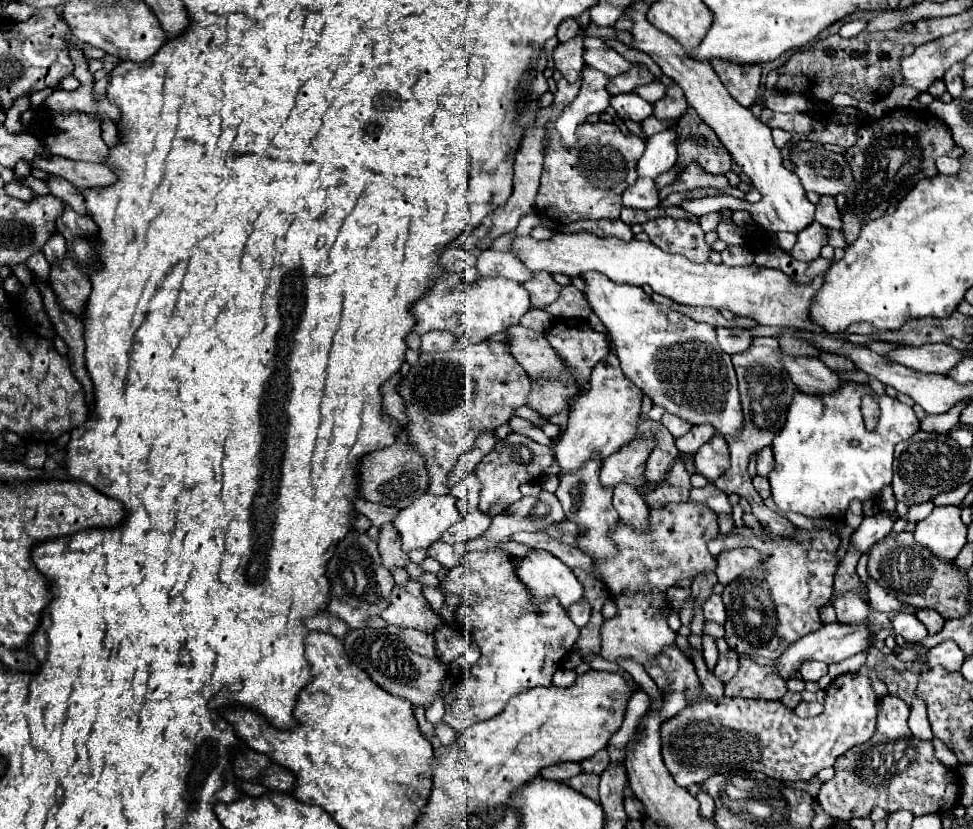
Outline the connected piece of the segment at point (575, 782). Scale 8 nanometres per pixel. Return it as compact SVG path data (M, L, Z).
M580 774L580 776L576 776L576 778L570 778L568 784L570 784L574 790L582 792L584 796L588 796L590 800L598 802L598 776L596 776L596 774Z

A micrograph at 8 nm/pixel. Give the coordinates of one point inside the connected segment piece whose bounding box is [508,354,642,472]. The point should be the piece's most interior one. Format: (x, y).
(606, 416)

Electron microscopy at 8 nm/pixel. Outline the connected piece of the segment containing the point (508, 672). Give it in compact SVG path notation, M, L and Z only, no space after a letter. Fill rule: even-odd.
M484 550L484 552L468 552L466 560L452 568L448 576L440 582L440 590L444 594L460 594L462 604L470 608L468 614L468 624L472 630L472 640L476 642L480 650L480 660L470 668L464 680L458 682L458 698L452 706L446 706L446 712L442 720L452 726L458 734L470 728L476 722L488 720L496 714L502 712L506 702L522 694L524 690L530 690L534 686L550 686L552 684L552 674L560 668L564 656L568 656L574 648L574 642L580 634L580 628L568 618L566 610L558 604L556 598L548 598L534 606L530 602L528 588L522 584L518 578L512 558L500 550Z

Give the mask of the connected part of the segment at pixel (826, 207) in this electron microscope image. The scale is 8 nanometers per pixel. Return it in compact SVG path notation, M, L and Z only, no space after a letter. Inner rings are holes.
M822 198L816 204L816 220L820 224L824 224L826 228L834 228L834 230L842 230L842 218L840 212L836 208L834 198Z

